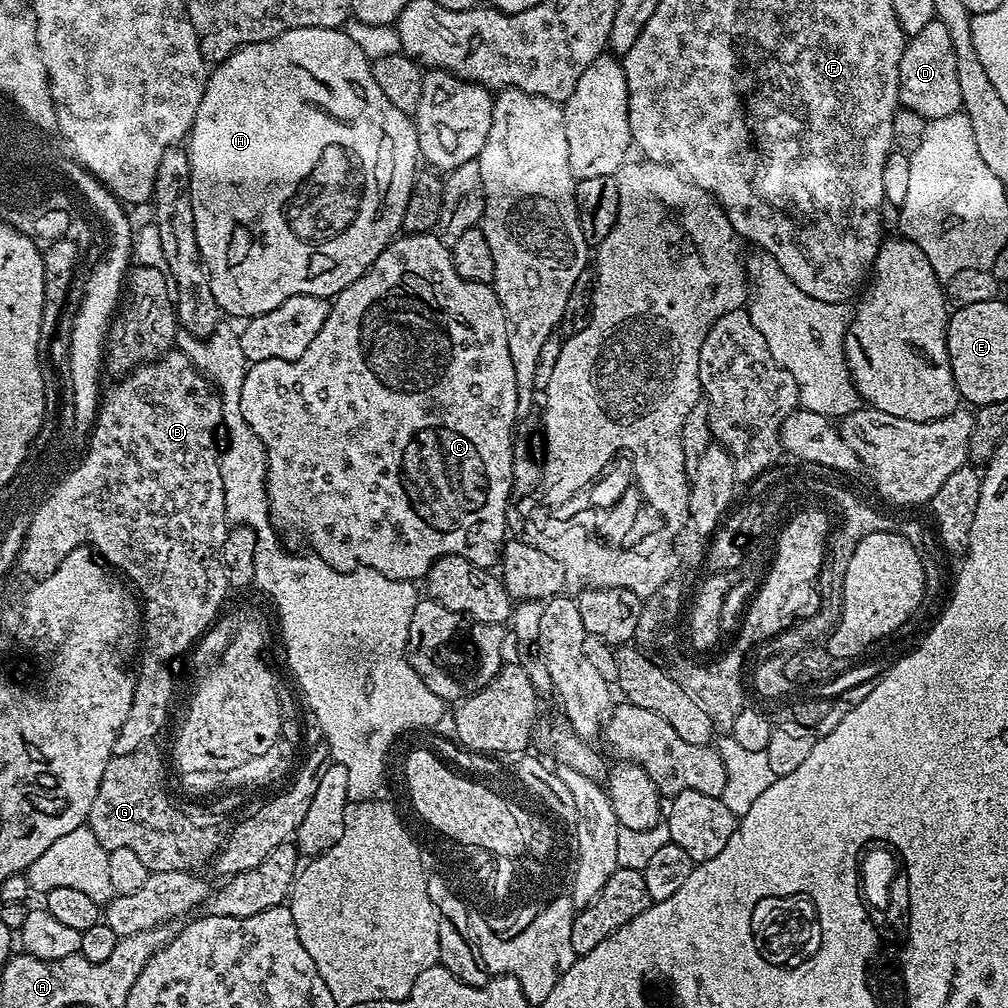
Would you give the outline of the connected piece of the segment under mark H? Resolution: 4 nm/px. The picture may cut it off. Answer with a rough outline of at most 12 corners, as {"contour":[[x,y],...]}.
{"contour":[[339,28],[209,71],[187,137],[221,313],[397,239],[413,117]]}

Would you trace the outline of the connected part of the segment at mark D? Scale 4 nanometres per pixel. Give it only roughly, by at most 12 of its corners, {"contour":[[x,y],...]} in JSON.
{"contour":[[936,19],[904,45],[900,104],[961,111],[954,46]]}

